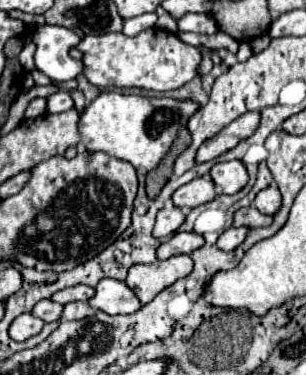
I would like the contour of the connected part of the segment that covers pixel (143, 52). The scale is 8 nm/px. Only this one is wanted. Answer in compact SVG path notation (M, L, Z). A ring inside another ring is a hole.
M149 28L133 38L125 34L101 34L101 36L83 36L77 44L83 54L85 76L91 84L99 88L143 88L165 92L179 88L191 82L199 72L201 54L195 46L179 40L177 34L171 34L161 28Z

